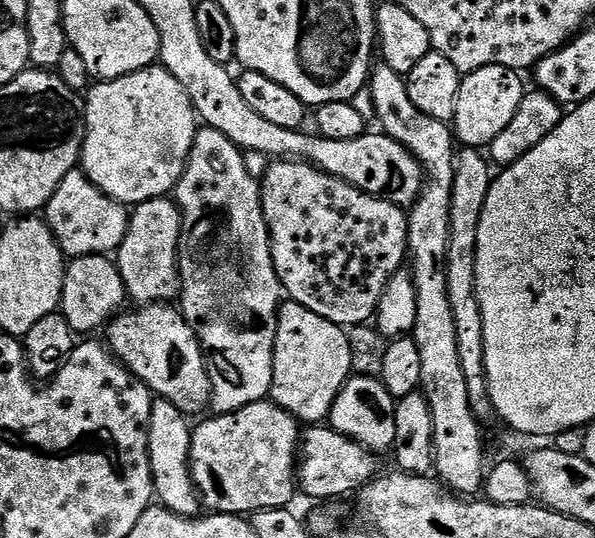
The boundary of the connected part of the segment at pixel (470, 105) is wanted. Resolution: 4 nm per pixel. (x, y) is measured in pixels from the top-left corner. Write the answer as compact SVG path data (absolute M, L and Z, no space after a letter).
M498 64L483 66L462 75L459 102L451 127L456 139L466 149L484 149L495 138L499 138L503 130L507 130L507 125L511 123L511 118L515 118L515 110L519 110L519 102L523 102L527 91L527 85L521 81L521 76L520 71Z

